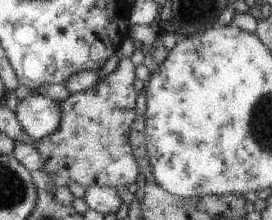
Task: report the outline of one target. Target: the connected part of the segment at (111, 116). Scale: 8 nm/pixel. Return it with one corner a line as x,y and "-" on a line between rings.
129,58
122,59
119,60
115,71
102,77
86,90
69,94
68,98
63,101
61,119
57,129
33,144
44,161
42,170
50,175
55,186
70,188
72,184
79,183
85,187
100,185
119,190
141,180
139,164
137,158
132,154
129,139
132,123
136,120
135,100
139,95
139,91
133,87
135,78
133,61

